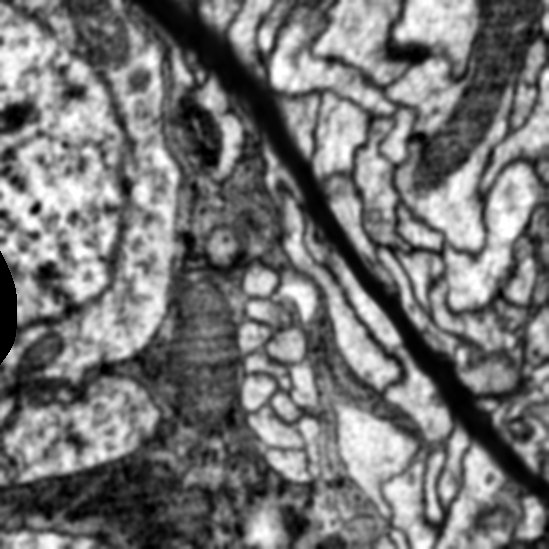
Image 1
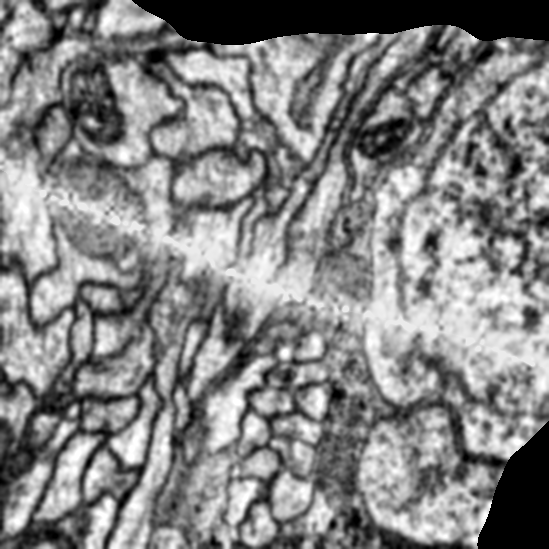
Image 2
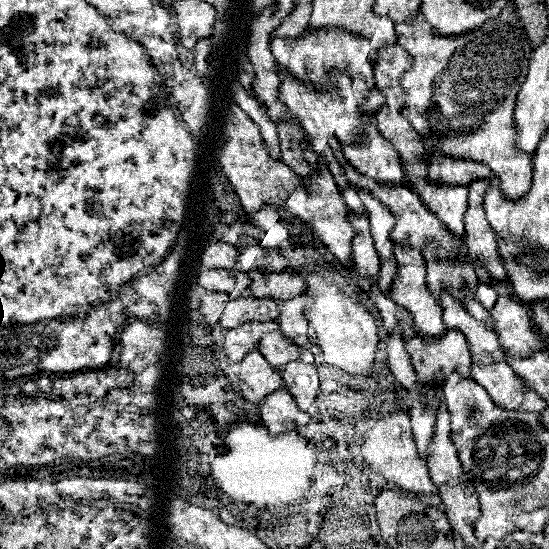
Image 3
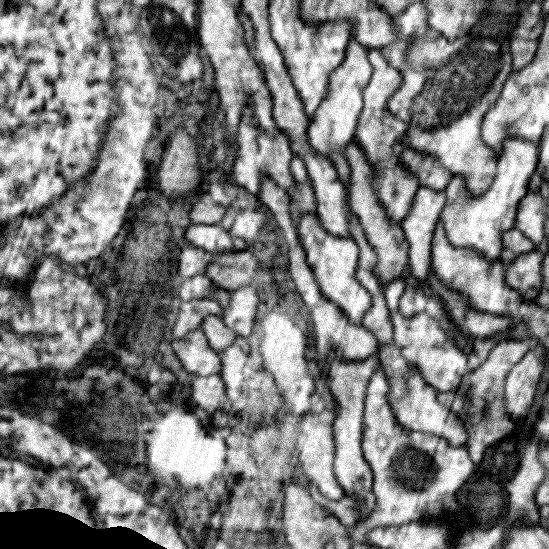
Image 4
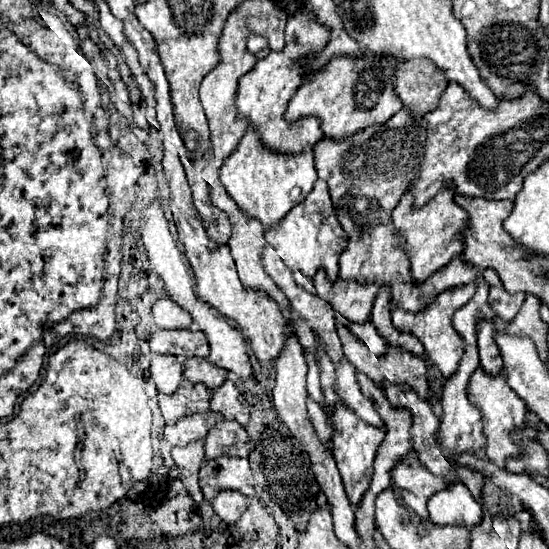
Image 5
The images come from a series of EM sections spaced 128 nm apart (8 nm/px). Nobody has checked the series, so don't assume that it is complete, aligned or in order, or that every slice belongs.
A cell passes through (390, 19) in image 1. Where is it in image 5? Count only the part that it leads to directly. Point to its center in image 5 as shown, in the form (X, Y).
(264, 95)

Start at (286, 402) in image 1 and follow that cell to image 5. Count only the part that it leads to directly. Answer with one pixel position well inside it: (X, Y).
(229, 438)

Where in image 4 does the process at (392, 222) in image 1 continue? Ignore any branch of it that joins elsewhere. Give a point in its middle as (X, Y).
(378, 129)

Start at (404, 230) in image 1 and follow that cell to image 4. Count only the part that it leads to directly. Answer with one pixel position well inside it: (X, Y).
(427, 167)

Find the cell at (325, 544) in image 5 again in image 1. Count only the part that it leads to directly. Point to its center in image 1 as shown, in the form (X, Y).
(405, 494)

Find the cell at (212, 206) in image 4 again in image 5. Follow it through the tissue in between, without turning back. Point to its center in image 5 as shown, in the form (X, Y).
(166, 314)

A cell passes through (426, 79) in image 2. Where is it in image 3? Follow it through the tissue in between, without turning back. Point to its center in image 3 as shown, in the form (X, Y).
(196, 17)

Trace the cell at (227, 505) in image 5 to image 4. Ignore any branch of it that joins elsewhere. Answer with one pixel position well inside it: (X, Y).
(210, 393)

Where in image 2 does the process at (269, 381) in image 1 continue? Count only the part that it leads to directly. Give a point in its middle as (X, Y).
(297, 456)

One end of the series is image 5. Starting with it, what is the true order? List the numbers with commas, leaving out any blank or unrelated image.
5, 2, 3, 4, 1

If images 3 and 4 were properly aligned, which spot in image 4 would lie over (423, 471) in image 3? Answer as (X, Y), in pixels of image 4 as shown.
(327, 477)

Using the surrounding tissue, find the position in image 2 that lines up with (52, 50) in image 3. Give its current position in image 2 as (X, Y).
(532, 145)

